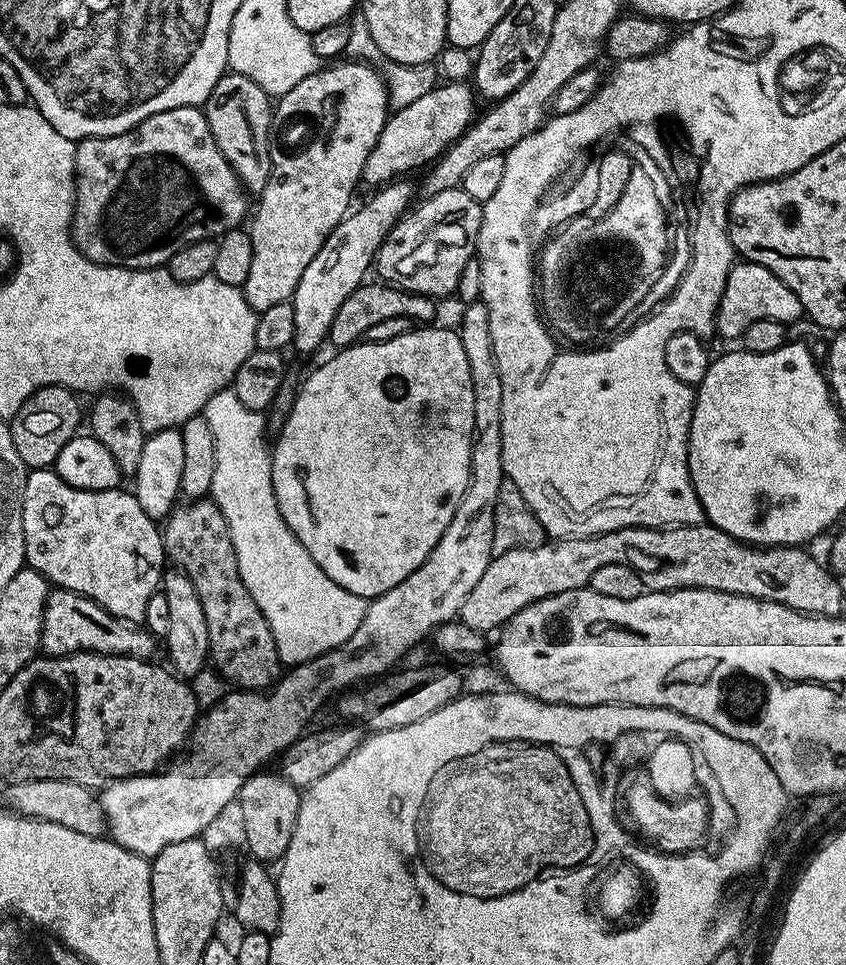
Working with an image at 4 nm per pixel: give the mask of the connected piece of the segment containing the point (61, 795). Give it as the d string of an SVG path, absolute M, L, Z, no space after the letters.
M38 778L17 780L7 787L3 803L19 816L54 822L54 826L66 826L66 830L78 830L78 834L87 836L103 837L108 831L100 797L89 785L70 782L66 778Z

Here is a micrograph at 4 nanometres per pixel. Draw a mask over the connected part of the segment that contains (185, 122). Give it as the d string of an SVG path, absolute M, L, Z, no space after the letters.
M199 107L162 110L158 114L146 118L138 126L117 136L92 136L89 140L81 140L76 144L76 205L72 215L72 240L78 246L80 253L96 264L108 264L111 268L159 269L161 266L167 265L169 258L178 254L178 250L199 240L216 240L230 229L241 227L249 212L249 197L246 195L244 187L241 186L240 179L236 177L234 170L226 162L226 158L222 158L222 150L218 150L218 146L210 134L210 126Z

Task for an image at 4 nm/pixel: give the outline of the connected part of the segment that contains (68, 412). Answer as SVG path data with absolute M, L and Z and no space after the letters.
M51 384L40 388L14 414L10 421L14 450L18 450L18 458L22 458L25 468L52 468L58 454L62 454L62 446L70 442L81 431L80 404L77 393L60 384Z

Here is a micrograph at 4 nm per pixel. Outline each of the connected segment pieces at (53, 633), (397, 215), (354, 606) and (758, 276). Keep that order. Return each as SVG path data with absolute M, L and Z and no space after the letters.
M64 588L49 591L46 610L42 618L40 647L45 657L74 656L77 652L94 652L97 656L133 656L135 660L148 660L158 648L157 637L140 624L119 620L90 598Z
M397 178L383 186L364 205L353 207L343 222L326 238L322 250L314 254L310 266L302 273L290 303L294 306L294 338L292 348L300 352L316 352L325 347L330 322L342 302L365 283L367 272L373 271L376 255L393 226L413 207L412 184L408 178Z
M225 390L214 394L210 398L210 402L206 402L202 415L207 425L210 426L211 433L214 434L214 454L217 458L216 463L214 463L210 499L222 510L222 518L226 518L226 526L230 530L230 542L234 542L234 554L236 555L236 562L238 564L238 574L242 578L246 590L250 590L250 598L254 598L258 610L262 610L262 614L266 618L270 630L277 638L284 638L284 636L336 636L335 638L343 638L354 634L354 630L358 630L358 625L362 622L362 618L366 618L369 601L358 594L350 594L350 590L338 586L338 582L331 580L322 570L322 566L318 566L318 562L314 562L314 558L310 558L306 546L302 546L302 542L298 542L298 538L290 530L290 526L286 526L286 518L282 518L282 510L278 510L278 502L274 494L272 448L270 447L270 436L268 440L268 428L264 425L264 419L266 419L265 413L250 410L241 402L238 394L234 394L231 390Z
M737 262L728 272L726 290L722 290L722 298L716 311L716 332L736 342L746 330L746 326L750 326L750 322L770 318L774 322L792 326L796 319L803 316L804 307L802 302L798 302L798 294L794 294L794 290L790 290L790 286L782 282L782 278L770 274L766 266Z

